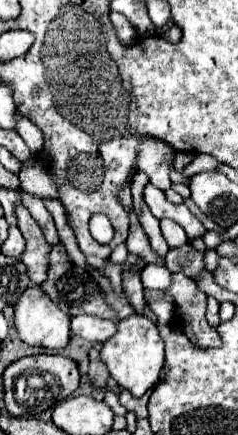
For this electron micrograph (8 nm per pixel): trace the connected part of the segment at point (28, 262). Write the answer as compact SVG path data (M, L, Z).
M25 206L17 208L17 218L19 218L19 230L27 240L27 248L21 256L23 264L27 266L27 276L35 286L41 286L47 278L49 270L49 252L51 246L45 242L45 236L41 234L41 228L33 222L31 214L23 210Z

